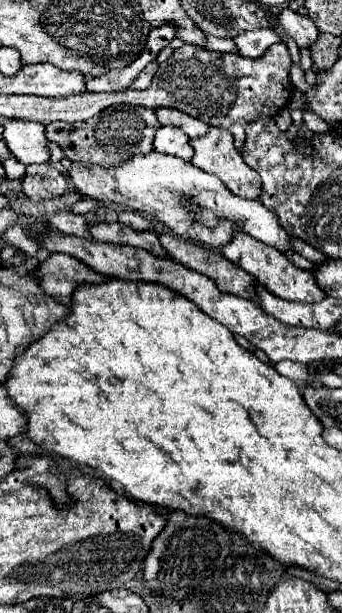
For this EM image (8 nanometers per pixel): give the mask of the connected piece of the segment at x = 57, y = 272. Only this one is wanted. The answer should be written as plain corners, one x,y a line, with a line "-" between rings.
53,253
45,263
39,265
37,273
45,293
67,307
73,303
73,291
77,285
101,283
107,279
105,275
87,267
83,261
63,253

